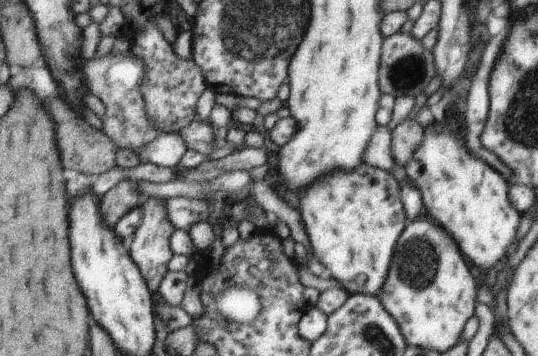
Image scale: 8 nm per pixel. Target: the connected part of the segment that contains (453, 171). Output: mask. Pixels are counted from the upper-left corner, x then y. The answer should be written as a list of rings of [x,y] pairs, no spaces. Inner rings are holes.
[[[439,110],[433,125],[424,129],[423,143],[415,155],[409,159],[406,171],[413,185],[421,191],[423,206],[429,218],[439,221],[451,238],[461,245],[461,253],[488,273],[507,253],[507,247],[513,243],[519,213],[509,203],[509,187],[505,179],[493,171],[487,163],[473,157],[459,137],[459,123],[455,117],[446,117]]]

